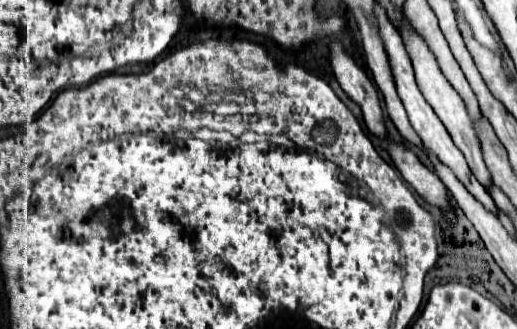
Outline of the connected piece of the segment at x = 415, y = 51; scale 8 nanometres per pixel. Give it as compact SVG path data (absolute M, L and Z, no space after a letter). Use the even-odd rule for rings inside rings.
M404 19L404 25L402 25L402 39L404 39L404 45L406 45L406 51L412 59L412 65L414 65L414 73L416 73L416 83L424 95L424 99L432 105L434 113L438 115L438 119L444 123L446 131L450 133L454 145L464 153L466 161L468 161L468 167L472 169L474 177L484 185L484 189L490 191L490 187L494 185L492 183L492 177L490 177L490 171L484 163L484 157L482 157L482 149L480 149L480 141L478 141L478 133L474 129L474 123L472 119L468 117L468 111L466 111L466 105L462 101L462 97L458 97L458 93L454 93L454 87L446 81L446 77L442 77L442 71L438 69L436 61L434 61L434 55L430 53L430 49L426 49L426 43L422 43L422 37L418 37L418 33L414 33L414 29L408 25L408 21Z

